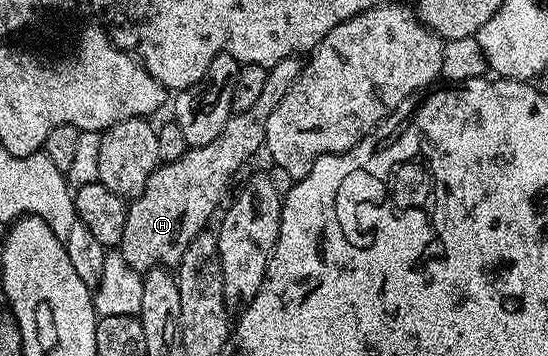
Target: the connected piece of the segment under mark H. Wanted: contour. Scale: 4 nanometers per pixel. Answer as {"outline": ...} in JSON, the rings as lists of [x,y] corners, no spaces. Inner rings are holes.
{"outline":[[[298,55],[285,58],[267,69],[265,86],[258,95],[257,102],[243,113],[233,114],[225,122],[221,134],[205,146],[188,148],[181,158],[168,164],[160,163],[153,170],[145,190],[130,201],[125,218],[125,234],[121,238],[118,251],[129,262],[129,266],[140,274],[153,268],[174,269],[181,262],[189,242],[198,232],[204,231],[219,203],[224,203],[223,195],[231,184],[231,179],[239,172],[239,167],[264,147],[267,135],[265,126],[269,114],[277,110],[277,102],[293,90],[293,82],[303,73],[304,61]]]}

